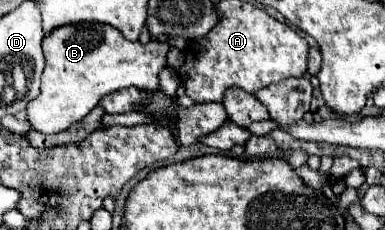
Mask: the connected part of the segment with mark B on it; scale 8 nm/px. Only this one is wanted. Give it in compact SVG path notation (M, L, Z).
M72 24L56 28L42 40L46 66L40 94L28 104L28 122L40 134L58 134L82 120L102 96L136 86L140 90L158 88L158 72L166 66L168 44L128 42L120 30L108 24Z

